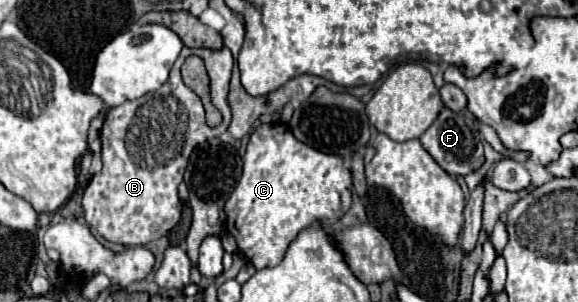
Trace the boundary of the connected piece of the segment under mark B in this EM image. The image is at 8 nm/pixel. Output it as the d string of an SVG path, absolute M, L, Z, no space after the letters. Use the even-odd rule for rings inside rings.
M184 46L164 86L138 100L112 106L108 110L100 130L104 166L98 174L92 176L82 198L84 218L88 226L96 228L104 238L112 242L140 246L166 236L178 224L182 212L178 198L178 184L182 182L182 148L186 148L186 144L200 144L226 132L230 122L226 92L232 62L232 54L226 46L220 50ZM190 54L200 56L206 64L212 104L222 114L222 122L214 128L206 124L202 100L182 82L180 76L180 66Z

